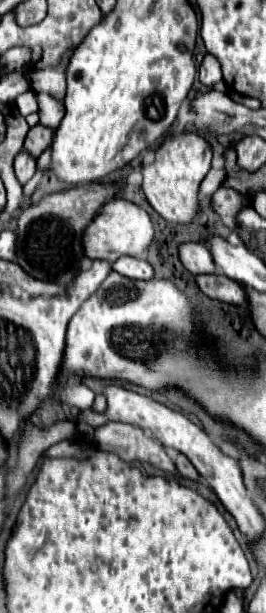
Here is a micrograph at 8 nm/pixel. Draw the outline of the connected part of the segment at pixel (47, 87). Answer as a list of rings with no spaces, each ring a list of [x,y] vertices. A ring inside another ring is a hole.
[[[72,53],[64,55],[62,64],[56,67],[48,68],[48,70],[42,70],[42,72],[26,72],[26,78],[30,82],[30,86],[36,90],[36,92],[48,92],[56,98],[62,98],[66,93],[66,69],[69,63]]]

